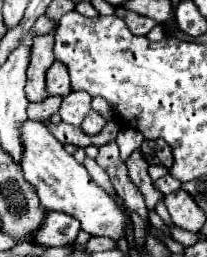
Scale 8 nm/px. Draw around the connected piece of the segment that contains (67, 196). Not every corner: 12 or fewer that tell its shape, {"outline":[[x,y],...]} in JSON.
{"outline":[[20,124],[20,166],[46,210],[92,236],[124,216],[46,124]]}

